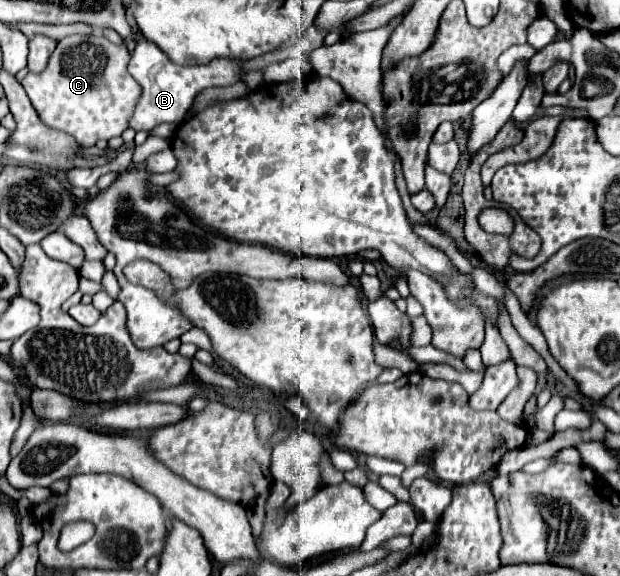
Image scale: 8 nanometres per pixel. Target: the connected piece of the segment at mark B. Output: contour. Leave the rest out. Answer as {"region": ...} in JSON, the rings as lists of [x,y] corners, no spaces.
{"region":[[[140,39],[136,45],[128,71],[142,87],[142,95],[136,103],[136,109],[130,117],[130,127],[134,131],[150,131],[160,123],[182,123],[186,111],[192,109],[196,97],[210,87],[230,87],[240,81],[242,59],[212,59],[204,65],[178,65],[168,59],[164,51],[158,49],[152,41]]]}

